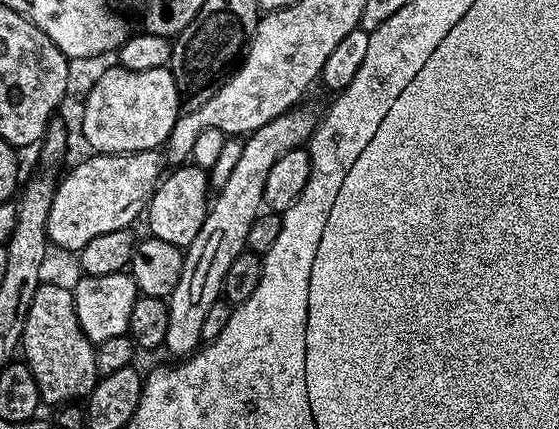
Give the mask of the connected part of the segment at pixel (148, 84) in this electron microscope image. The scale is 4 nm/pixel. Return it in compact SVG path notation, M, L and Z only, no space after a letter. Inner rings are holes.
M113 65L94 83L82 111L82 135L94 153L132 155L165 144L180 114L180 96L169 67L133 71Z

